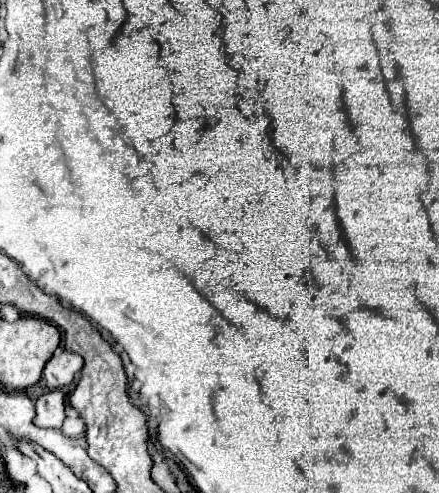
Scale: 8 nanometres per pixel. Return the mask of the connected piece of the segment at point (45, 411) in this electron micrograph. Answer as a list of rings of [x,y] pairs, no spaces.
[[[61,390],[47,392],[47,394],[43,394],[37,400],[35,424],[39,428],[55,428],[55,430],[61,430],[65,418],[67,418],[67,414],[65,414],[65,394]]]

